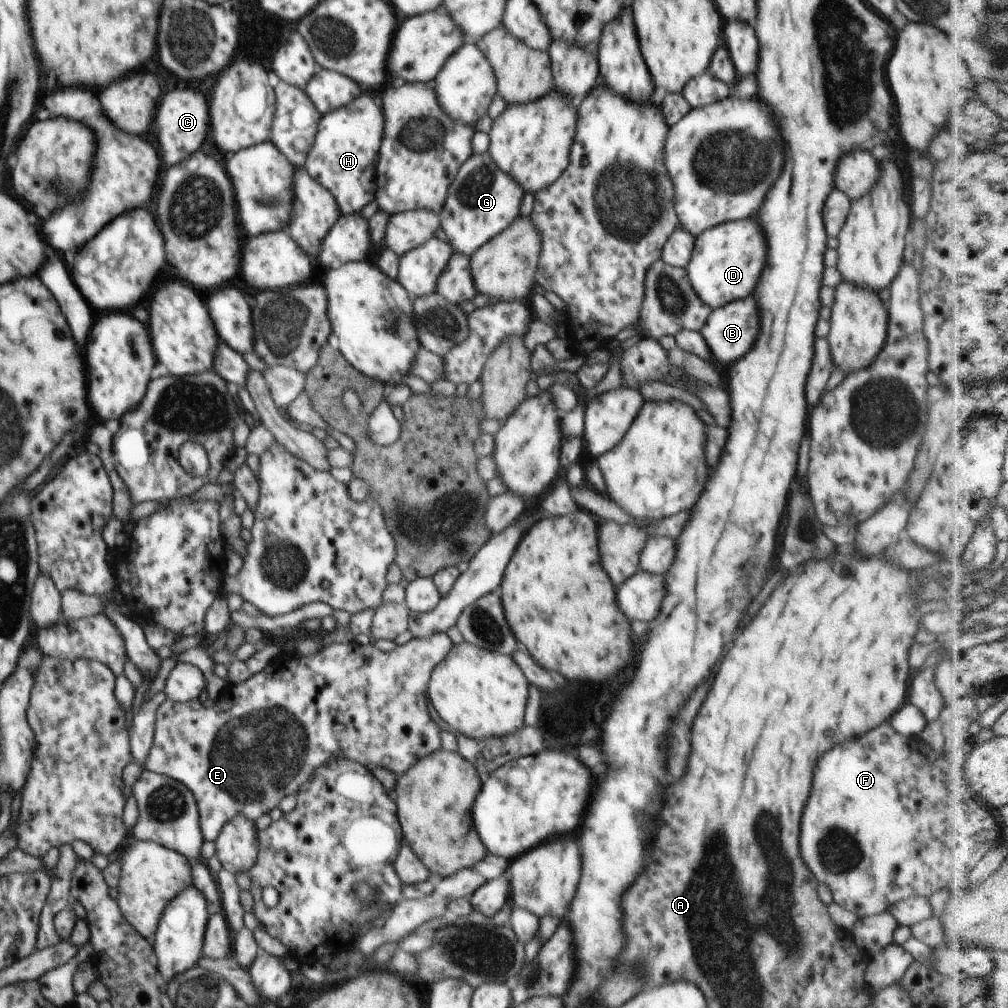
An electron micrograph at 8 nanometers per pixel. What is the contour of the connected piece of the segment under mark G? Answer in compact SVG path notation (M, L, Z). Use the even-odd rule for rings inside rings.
M488 151L472 155L458 169L439 212L441 228L446 233L448 244L454 252L471 256L520 216L520 203L525 194L522 185L503 171Z

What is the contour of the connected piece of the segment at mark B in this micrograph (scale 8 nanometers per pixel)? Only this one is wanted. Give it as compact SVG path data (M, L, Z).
M748 296L744 300L736 300L732 304L714 309L709 318L706 319L706 324L703 324L700 332L708 342L716 360L722 362L722 364L730 364L730 362L736 362L738 358L742 358L752 348L752 344L758 336L758 330L760 330L758 306L756 306L754 296Z

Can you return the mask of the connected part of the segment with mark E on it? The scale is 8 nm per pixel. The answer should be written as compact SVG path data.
M432 633L427 637L414 637L403 645L398 645L395 650L390 652L380 651L376 646L360 645L352 643L332 643L326 646L319 654L310 658L297 658L293 654L284 652L280 658L270 663L262 672L251 676L248 680L237 685L228 683L220 696L215 700L212 708L206 708L198 699L187 703L174 702L166 699L157 706L155 718L155 734L153 743L145 764L149 771L160 773L187 786L197 800L197 807L200 815L200 826L203 837L206 841L215 842L220 836L220 831L232 819L237 816L245 816L248 820L254 821L262 814L268 814L273 808L281 803L282 799L290 795L296 795L299 788L308 783L313 772L318 767L338 758L348 758L354 762L360 762L365 767L376 766L387 768L395 772L398 777L403 775L409 768L412 768L420 759L432 755L442 749L440 745L440 732L442 728L432 720L432 712L426 705L426 694L431 679L431 674L437 664L446 658L448 652L455 644L452 643L447 633Z

